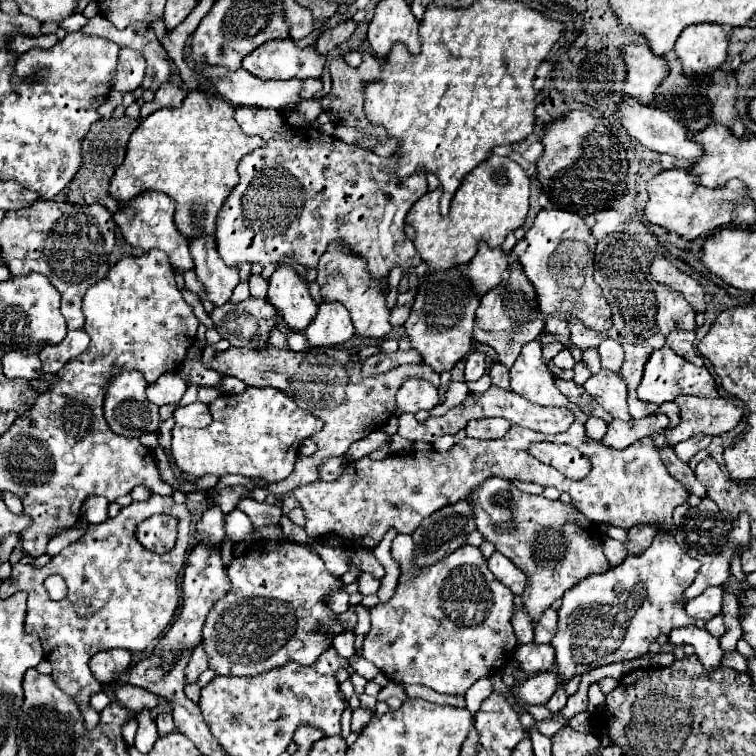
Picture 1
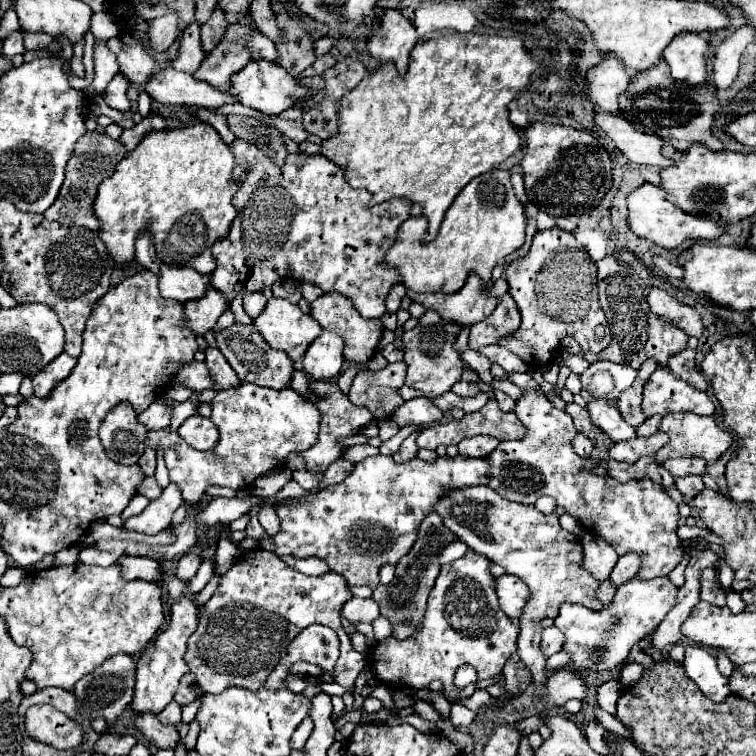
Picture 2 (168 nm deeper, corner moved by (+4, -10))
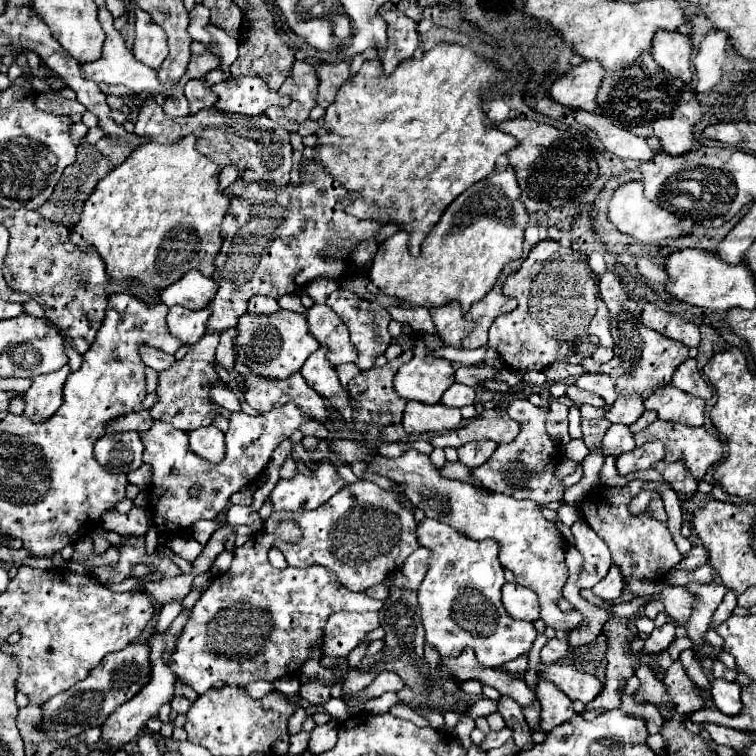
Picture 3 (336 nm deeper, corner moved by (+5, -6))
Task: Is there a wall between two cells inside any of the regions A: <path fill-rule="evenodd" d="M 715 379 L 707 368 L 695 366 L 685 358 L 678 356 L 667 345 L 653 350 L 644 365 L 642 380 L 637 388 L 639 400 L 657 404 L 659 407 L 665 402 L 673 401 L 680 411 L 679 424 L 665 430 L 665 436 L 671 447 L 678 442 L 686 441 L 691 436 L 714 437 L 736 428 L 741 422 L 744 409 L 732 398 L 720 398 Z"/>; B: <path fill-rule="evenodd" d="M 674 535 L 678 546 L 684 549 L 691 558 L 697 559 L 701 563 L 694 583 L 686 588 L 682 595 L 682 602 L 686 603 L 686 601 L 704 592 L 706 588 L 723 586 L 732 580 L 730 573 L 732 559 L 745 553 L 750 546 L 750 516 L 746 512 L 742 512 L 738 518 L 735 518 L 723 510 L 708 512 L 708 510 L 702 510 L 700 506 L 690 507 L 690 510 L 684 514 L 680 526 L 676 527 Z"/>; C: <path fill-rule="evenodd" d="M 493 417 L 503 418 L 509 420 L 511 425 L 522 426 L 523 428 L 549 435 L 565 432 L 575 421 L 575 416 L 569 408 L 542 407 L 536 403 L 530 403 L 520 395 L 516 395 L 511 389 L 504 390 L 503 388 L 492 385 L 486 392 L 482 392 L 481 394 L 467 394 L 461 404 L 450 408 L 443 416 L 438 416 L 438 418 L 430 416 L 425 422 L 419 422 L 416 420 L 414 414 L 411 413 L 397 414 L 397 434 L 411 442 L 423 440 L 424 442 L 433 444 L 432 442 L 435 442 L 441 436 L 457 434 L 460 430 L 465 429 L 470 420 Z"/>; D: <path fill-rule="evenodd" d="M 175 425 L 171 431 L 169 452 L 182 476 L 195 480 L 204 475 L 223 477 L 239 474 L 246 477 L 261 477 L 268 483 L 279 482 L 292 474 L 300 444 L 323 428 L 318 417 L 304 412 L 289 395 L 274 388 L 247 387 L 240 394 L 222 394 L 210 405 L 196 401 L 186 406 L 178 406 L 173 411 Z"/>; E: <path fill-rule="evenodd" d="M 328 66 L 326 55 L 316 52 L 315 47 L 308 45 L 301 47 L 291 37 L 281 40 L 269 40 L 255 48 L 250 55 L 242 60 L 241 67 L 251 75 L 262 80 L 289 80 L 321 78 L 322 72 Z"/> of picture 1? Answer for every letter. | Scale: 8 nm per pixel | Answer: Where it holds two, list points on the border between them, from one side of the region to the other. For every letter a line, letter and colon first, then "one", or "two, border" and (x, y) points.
A: two, border (718, 397), (710, 398), (693, 394), (680, 394), (673, 401)
B: one
C: one
D: two, border (208, 405), (207, 408), (211, 420), (204, 427), (194, 428), (175, 425)
E: one

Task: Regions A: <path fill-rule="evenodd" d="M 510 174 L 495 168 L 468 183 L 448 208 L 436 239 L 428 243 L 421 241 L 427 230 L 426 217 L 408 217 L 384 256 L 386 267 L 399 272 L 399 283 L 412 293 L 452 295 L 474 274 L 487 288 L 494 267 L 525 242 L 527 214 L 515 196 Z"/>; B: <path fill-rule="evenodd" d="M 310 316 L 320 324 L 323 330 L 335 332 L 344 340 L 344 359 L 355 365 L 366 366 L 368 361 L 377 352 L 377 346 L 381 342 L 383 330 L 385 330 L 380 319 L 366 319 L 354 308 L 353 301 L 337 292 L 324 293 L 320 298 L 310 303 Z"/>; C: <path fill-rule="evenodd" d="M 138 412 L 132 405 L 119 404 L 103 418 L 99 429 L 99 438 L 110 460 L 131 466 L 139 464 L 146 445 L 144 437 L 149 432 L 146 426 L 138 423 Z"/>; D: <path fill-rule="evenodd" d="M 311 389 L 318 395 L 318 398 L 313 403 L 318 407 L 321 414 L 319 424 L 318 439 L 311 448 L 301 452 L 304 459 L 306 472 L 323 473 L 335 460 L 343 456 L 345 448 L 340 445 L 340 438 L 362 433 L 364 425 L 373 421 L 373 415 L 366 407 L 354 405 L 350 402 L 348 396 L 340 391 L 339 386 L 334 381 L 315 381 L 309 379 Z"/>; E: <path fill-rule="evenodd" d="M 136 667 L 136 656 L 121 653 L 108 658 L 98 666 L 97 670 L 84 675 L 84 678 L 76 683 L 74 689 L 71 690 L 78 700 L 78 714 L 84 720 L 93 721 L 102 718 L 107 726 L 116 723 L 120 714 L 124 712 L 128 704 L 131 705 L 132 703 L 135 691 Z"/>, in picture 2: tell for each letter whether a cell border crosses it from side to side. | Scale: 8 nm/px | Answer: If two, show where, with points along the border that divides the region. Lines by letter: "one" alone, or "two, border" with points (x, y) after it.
A: one
B: one
C: one
D: one
E: one

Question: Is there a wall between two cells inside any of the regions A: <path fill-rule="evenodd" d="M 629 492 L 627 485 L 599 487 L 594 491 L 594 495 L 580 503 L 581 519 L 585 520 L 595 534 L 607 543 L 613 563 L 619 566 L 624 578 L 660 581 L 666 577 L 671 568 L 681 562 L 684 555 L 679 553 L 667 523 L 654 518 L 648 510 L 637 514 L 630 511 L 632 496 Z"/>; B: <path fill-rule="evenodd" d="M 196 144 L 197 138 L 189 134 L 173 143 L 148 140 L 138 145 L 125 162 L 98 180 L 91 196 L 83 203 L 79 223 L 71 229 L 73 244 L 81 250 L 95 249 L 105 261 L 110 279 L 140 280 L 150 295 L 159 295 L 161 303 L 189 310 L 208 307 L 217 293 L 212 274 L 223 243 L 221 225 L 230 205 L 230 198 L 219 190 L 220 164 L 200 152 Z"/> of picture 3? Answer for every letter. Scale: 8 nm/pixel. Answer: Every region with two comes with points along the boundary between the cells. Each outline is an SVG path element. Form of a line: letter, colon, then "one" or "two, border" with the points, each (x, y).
A: one
B: two, border (211, 277), (193, 268), (162, 287), (158, 294)

